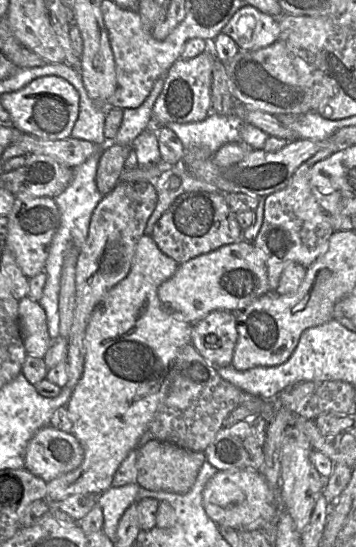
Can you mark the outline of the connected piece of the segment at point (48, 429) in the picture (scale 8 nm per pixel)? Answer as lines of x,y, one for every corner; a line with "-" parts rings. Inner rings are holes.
49,424
39,429
27,444
24,467
48,483
76,469
83,458
84,450
76,437

